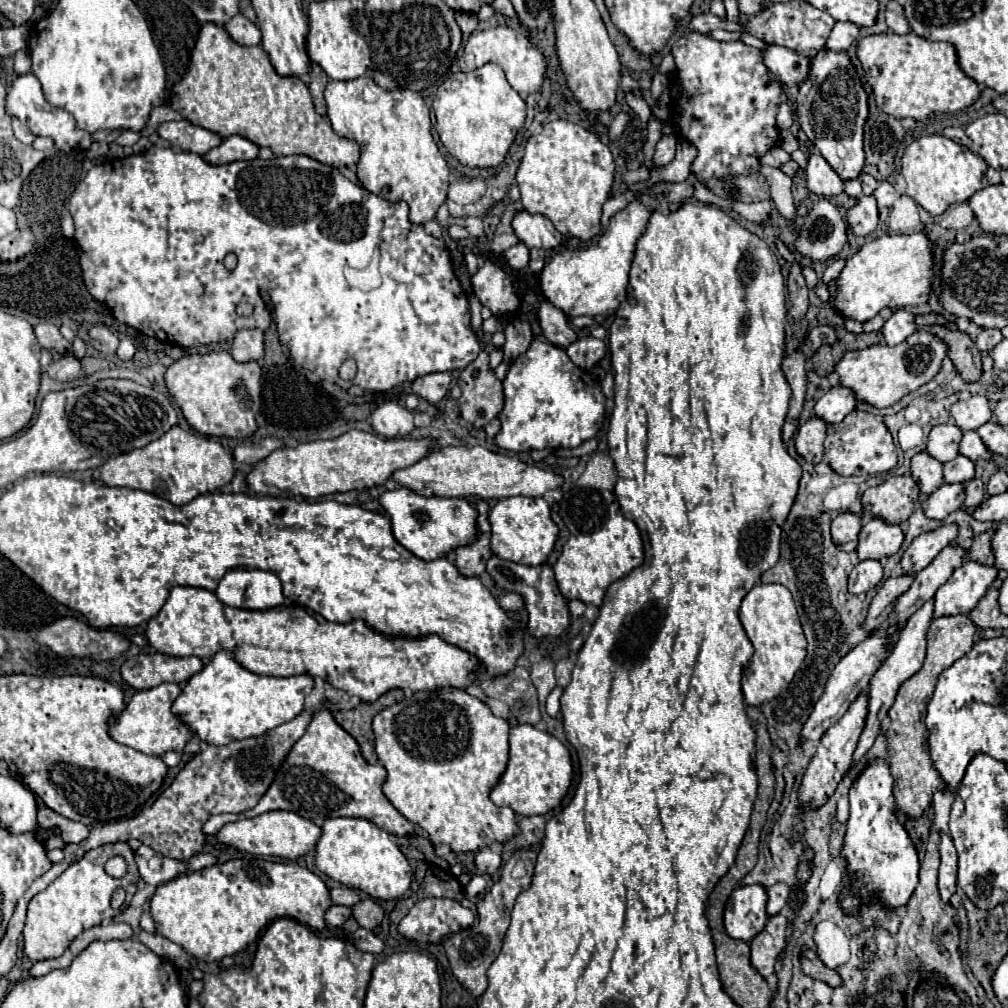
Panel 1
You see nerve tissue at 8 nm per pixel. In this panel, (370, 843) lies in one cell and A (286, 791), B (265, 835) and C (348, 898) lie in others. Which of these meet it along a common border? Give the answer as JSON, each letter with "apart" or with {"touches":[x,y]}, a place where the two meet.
{"A":{"touches":[363,819]},"B":{"touches":[318,839]},"C":{"touches":[352,888]}}

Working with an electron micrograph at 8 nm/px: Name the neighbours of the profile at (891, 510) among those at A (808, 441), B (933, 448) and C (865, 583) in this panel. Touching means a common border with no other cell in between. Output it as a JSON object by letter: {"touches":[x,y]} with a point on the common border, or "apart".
{"A":"apart","B":"apart","C":"apart"}

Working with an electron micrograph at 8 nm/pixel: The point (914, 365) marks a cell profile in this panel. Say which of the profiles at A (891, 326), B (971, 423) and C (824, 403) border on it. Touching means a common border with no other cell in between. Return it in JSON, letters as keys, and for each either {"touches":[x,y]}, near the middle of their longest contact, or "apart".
{"A":{"touches":[900,341]},"B":"apart","C":{"touches":[850,388]}}

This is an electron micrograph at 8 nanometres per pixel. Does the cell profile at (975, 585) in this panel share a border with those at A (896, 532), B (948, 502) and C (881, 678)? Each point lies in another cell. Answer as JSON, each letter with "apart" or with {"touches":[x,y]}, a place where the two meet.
{"A":"apart","B":"apart","C":{"touches":[934,607]}}

